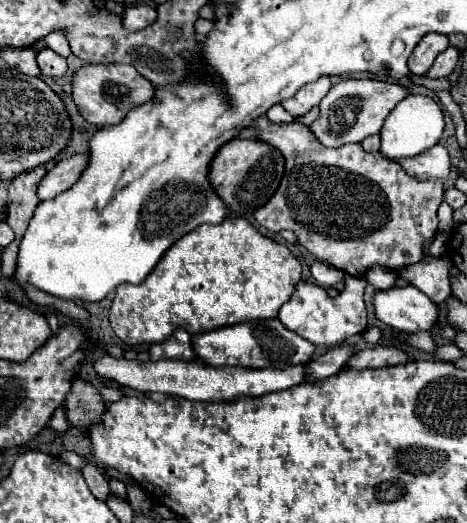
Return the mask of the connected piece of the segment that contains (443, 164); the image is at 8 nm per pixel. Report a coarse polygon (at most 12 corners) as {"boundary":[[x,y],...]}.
{"boundary":[[435,145],[421,155],[397,159],[415,179],[449,177],[445,147]]}

